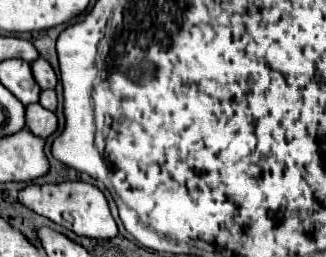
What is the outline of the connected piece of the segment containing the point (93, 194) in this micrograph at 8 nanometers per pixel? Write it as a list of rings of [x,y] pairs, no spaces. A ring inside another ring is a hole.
[[[62,182],[62,184],[30,184],[20,192],[20,202],[34,210],[36,214],[64,226],[66,230],[72,230],[78,236],[108,240],[118,236],[118,226],[110,214],[108,200],[104,192],[88,182]]]

